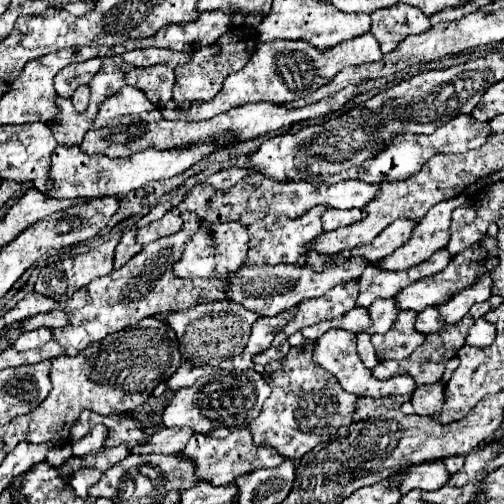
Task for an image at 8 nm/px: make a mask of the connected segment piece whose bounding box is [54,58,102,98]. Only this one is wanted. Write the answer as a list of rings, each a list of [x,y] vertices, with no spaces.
[[[92,58],[92,60],[84,60],[84,62],[76,62],[66,66],[62,72],[58,72],[58,76],[54,78],[56,82],[56,92],[62,98],[70,98],[78,86],[82,84],[90,84],[92,76],[100,70],[100,58]]]

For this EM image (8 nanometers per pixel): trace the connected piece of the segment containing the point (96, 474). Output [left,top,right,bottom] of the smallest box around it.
[70,468,102,498]

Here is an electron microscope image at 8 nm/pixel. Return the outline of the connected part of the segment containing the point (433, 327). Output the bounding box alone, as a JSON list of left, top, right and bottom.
[414,306,446,334]

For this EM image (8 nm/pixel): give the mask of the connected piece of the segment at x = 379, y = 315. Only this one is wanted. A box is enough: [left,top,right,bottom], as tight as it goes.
[368,298,400,334]

